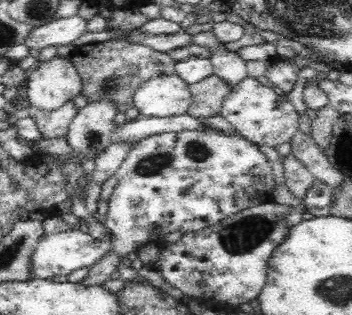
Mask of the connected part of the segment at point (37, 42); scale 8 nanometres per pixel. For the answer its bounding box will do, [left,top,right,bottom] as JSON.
[25,16,87,50]

